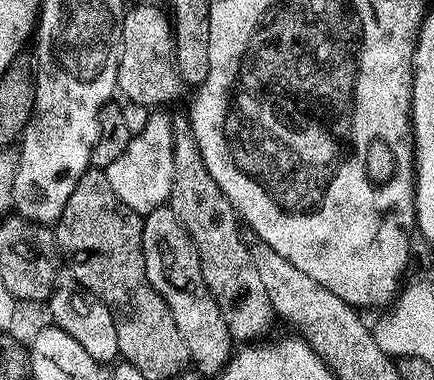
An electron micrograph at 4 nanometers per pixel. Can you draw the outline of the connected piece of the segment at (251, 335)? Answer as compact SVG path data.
M172 111L170 118L173 130L173 180L169 207L173 214L177 214L181 226L185 226L189 238L193 238L197 246L205 286L209 286L209 294L213 294L229 334L236 341L243 340L239 342L256 341L273 321L273 313L269 293L265 291L251 257L251 248L239 233L239 213L229 198L225 198L221 186L213 182L213 174L209 174L209 166L205 166L205 158L201 158L201 146L197 146L197 138L191 129L190 115L186 111Z

